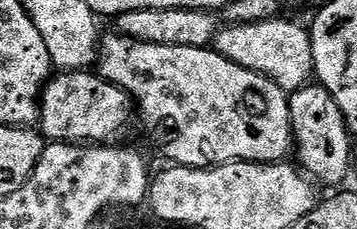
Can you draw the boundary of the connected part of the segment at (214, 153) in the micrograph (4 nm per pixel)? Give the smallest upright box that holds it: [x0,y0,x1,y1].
[95,30,294,168]

